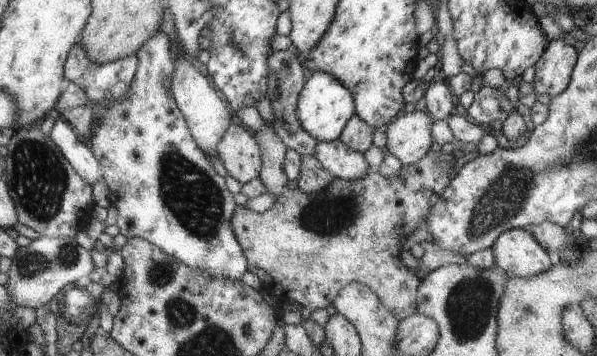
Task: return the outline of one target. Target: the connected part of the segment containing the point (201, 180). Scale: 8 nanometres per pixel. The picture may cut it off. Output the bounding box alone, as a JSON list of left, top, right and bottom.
[87,31,248,279]

